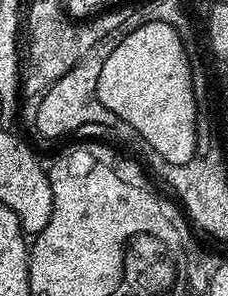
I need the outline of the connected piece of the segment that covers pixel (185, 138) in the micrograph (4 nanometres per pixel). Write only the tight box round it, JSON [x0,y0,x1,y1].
[97,23,197,165]

